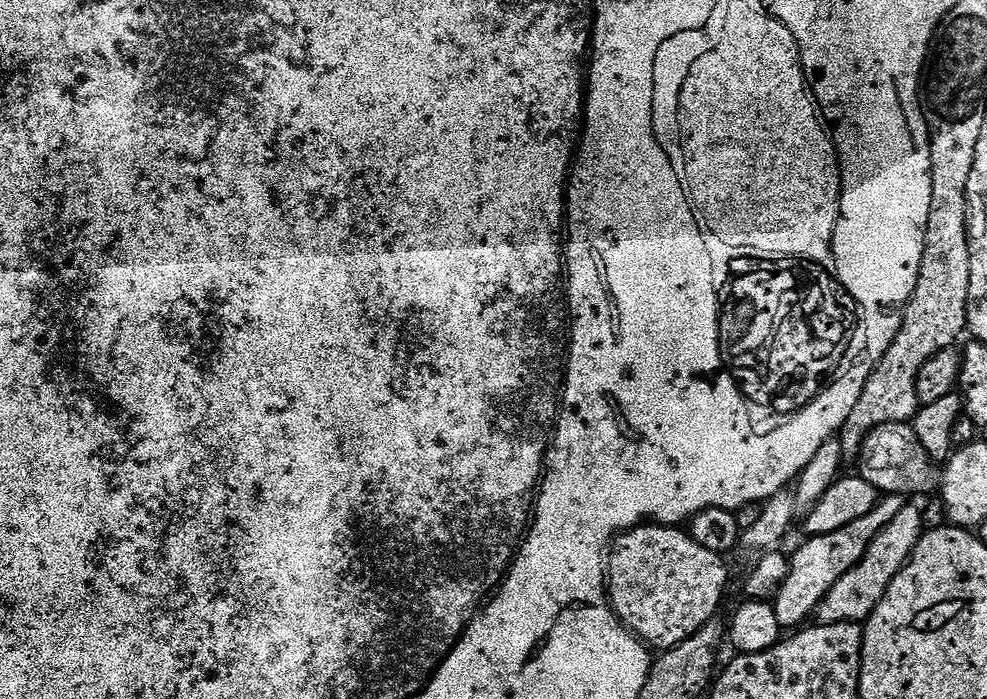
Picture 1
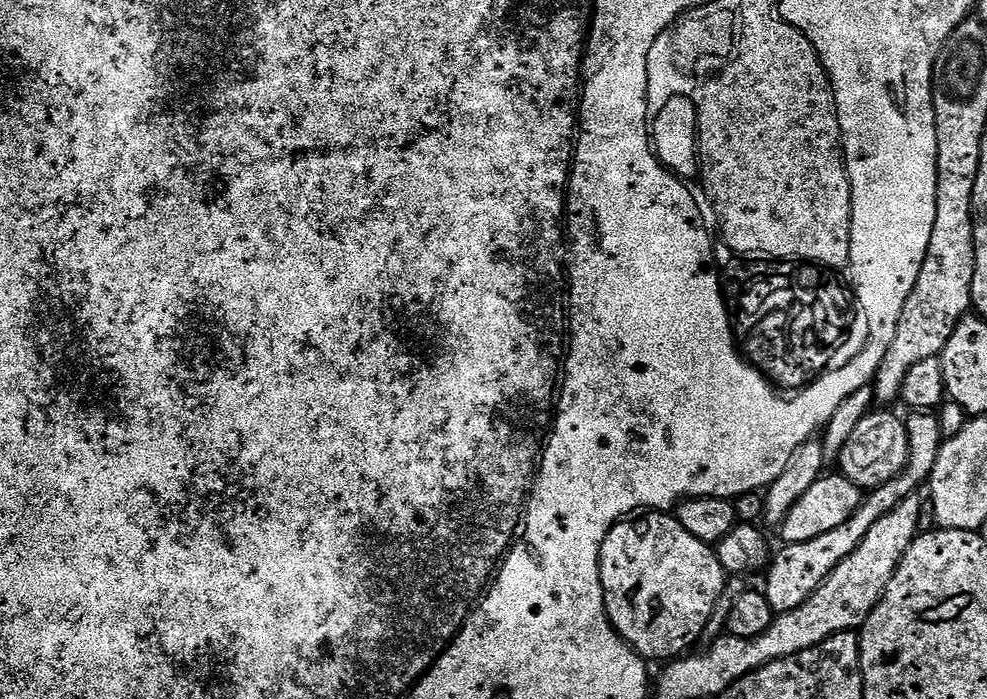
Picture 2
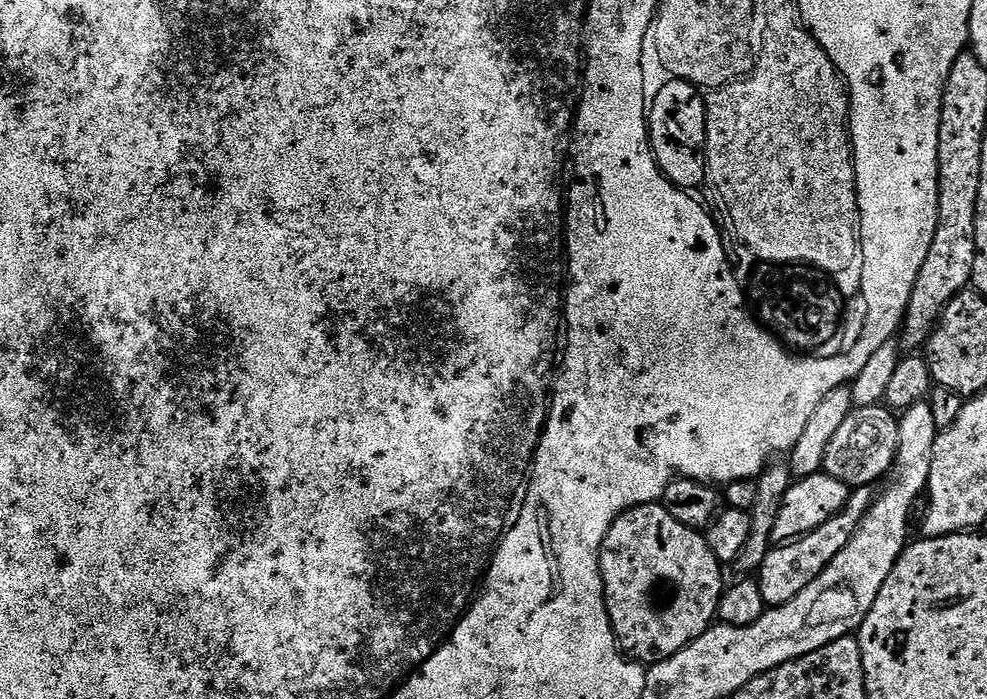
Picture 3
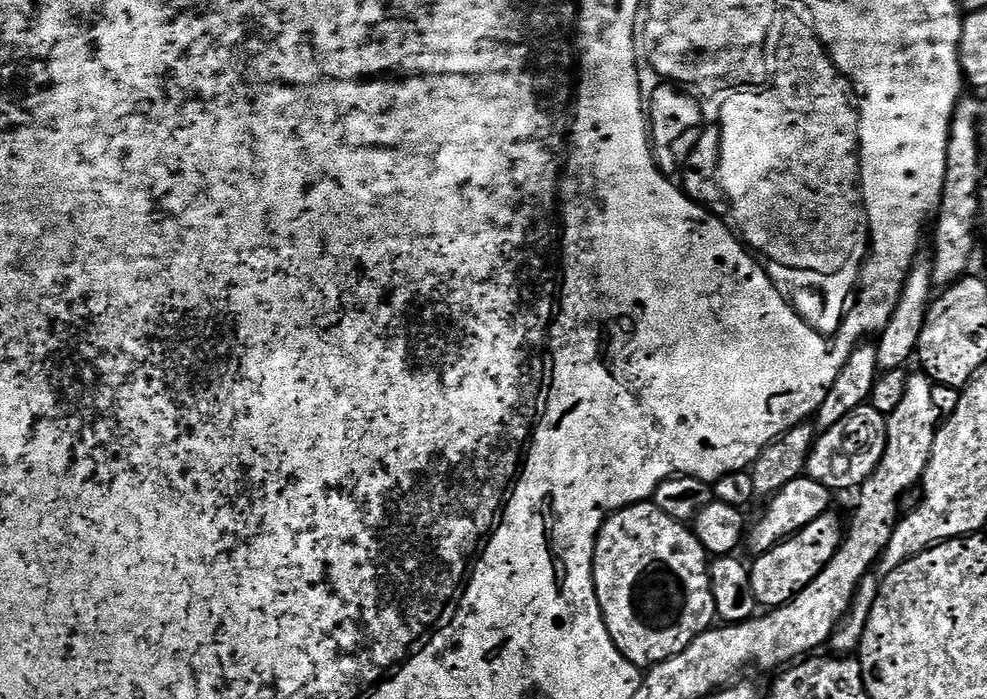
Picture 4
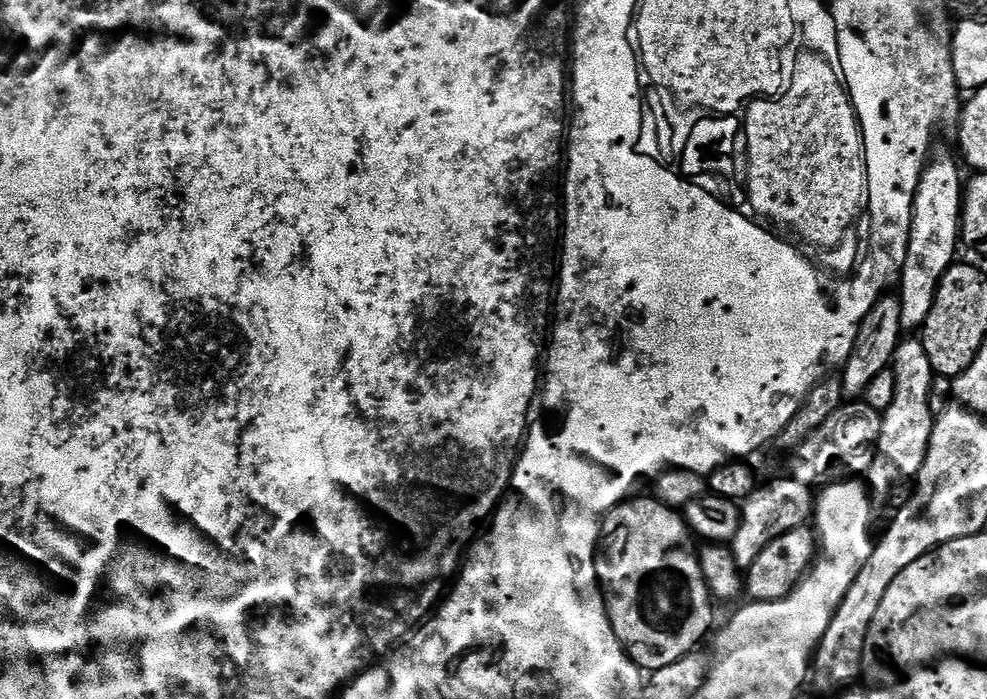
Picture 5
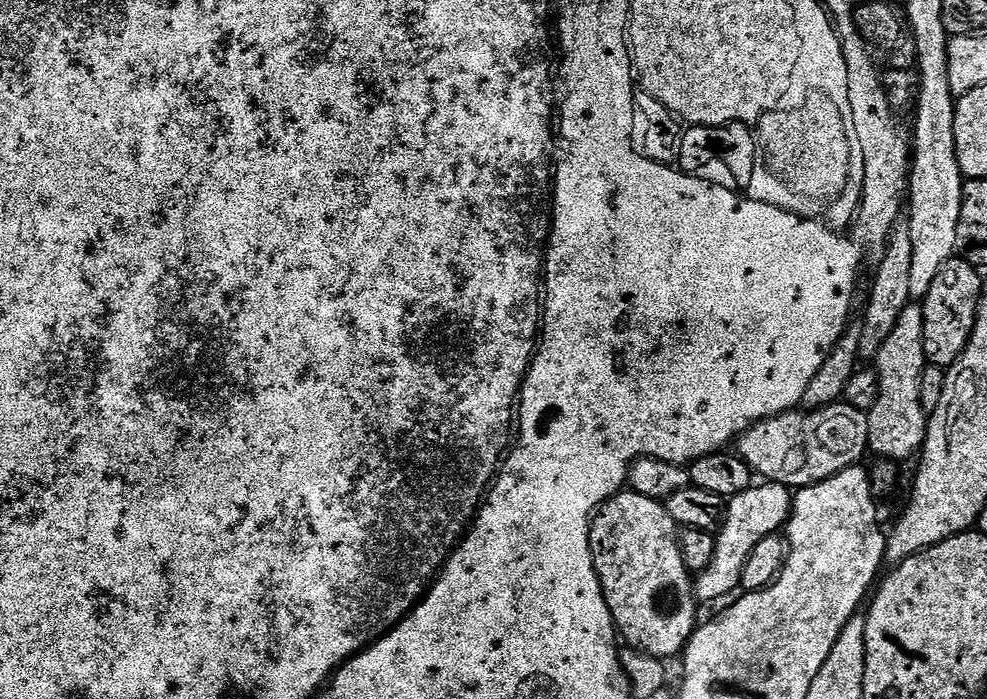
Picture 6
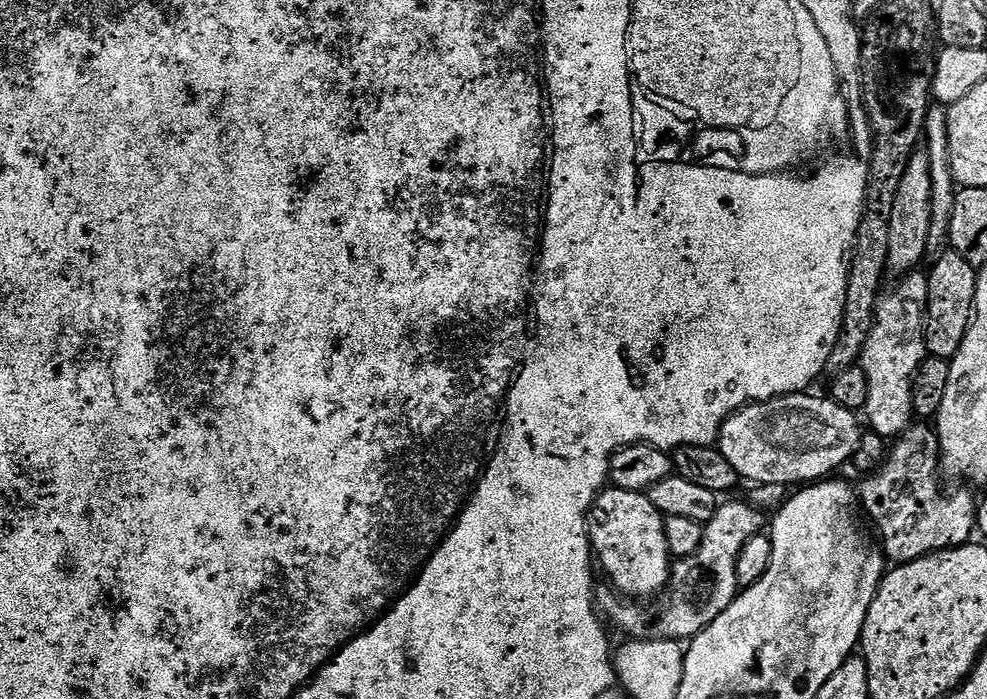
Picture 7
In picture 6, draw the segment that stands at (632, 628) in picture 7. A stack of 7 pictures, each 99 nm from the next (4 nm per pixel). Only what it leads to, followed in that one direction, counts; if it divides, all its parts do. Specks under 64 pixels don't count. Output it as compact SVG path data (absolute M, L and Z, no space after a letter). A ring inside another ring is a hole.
M760 482L727 501L728 515L716 536L712 565L694 580L697 601L720 600L740 588L740 579L750 554L754 554L754 546L758 546L762 538L777 535L787 525L788 518L792 515L793 499L793 489L788 485Z

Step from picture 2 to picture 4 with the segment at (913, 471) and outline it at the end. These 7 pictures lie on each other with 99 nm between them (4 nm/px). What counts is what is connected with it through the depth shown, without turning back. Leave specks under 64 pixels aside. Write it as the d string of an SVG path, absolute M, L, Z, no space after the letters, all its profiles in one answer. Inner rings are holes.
M829 510L814 518L814 522L810 522L810 526L806 526L801 532L796 532L781 544L774 545L766 554L755 557L750 564L750 586L754 586L757 605L771 610L789 604L801 590L810 586L810 582L814 582L814 578L818 578L818 574L822 574L830 558L838 554L845 535L845 521L840 521L836 510Z

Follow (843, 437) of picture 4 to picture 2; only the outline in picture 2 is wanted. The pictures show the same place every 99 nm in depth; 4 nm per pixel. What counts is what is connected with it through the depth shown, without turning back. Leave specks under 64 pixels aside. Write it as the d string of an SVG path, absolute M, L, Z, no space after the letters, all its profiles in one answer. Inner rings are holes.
M872 410L852 426L851 432L839 449L839 471L861 490L871 490L879 484L890 482L890 478L907 468L909 451L910 441L905 421L899 420L892 410Z

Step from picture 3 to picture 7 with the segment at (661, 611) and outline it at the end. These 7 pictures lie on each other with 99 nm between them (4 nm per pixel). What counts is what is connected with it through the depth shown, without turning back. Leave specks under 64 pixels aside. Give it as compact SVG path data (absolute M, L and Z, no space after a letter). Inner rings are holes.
M605 487L592 501L592 507L586 512L586 527L588 542L598 564L604 567L606 575L612 579L612 584L621 592L624 598L640 598L636 596L652 596L655 592L665 591L670 575L670 557L664 534L664 517L648 501L642 492L631 492L621 488Z

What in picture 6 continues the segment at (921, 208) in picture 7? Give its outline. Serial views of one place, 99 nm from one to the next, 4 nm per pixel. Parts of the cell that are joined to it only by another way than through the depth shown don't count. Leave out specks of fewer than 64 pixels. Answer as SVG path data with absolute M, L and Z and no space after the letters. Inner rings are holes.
M900 226L888 237L888 245L884 248L884 257L876 265L876 277L872 280L872 290L868 294L868 309L862 318L862 338L860 356L865 361L875 361L878 350L890 338L894 326L898 326L898 318L902 318L902 310L906 310L912 296L910 294L910 274L914 259L914 242L911 241L907 227Z

